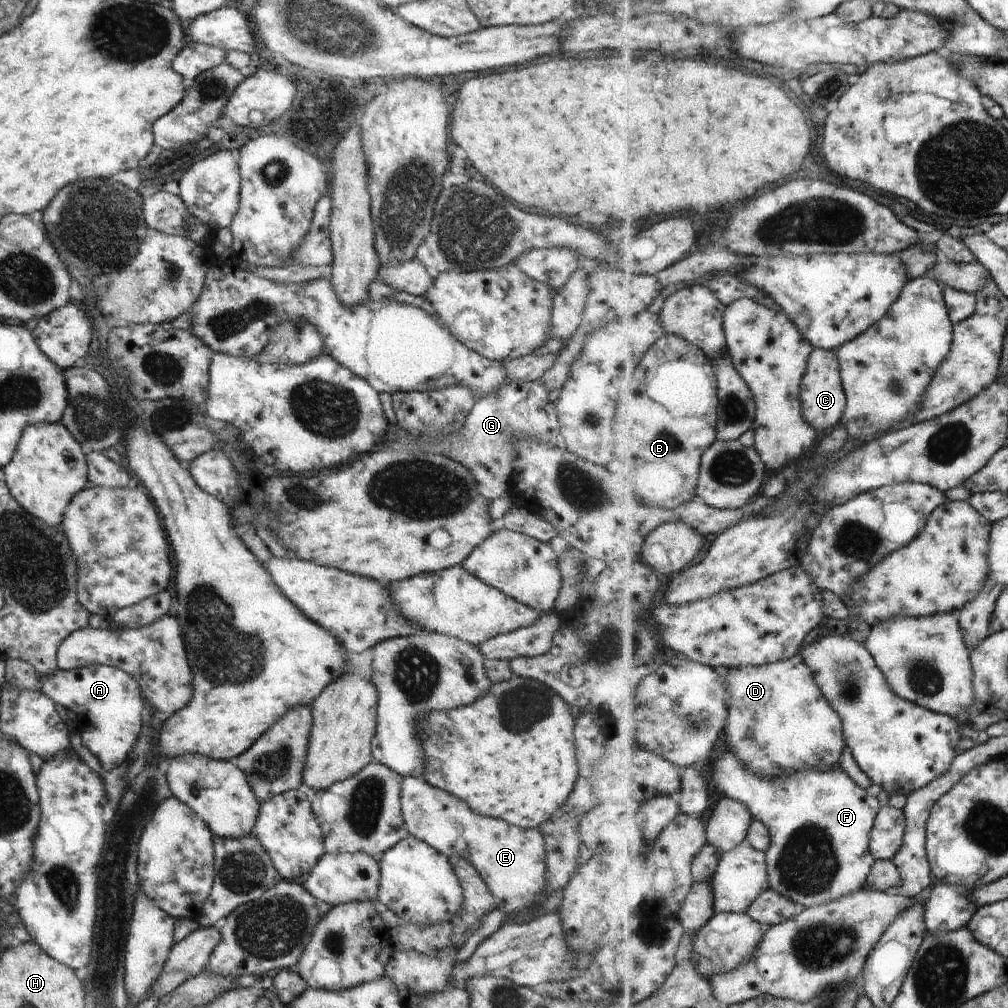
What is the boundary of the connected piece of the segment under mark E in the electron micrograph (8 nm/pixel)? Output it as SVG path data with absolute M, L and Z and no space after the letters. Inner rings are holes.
M407 776L401 782L401 811L406 830L414 838L425 842L430 848L440 852L440 838L462 838L468 846L468 860L480 873L481 879L488 885L489 891L496 897L497 909L506 914L523 911L526 907L537 906L539 898L548 894L545 888L546 870L545 842L538 829L522 828L502 819L476 814L469 809L464 800L439 789L420 776Z

